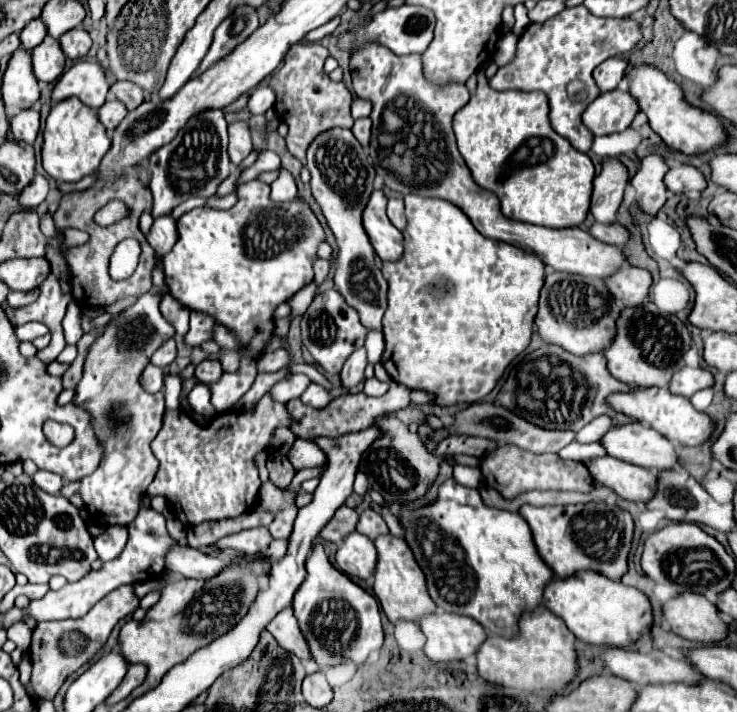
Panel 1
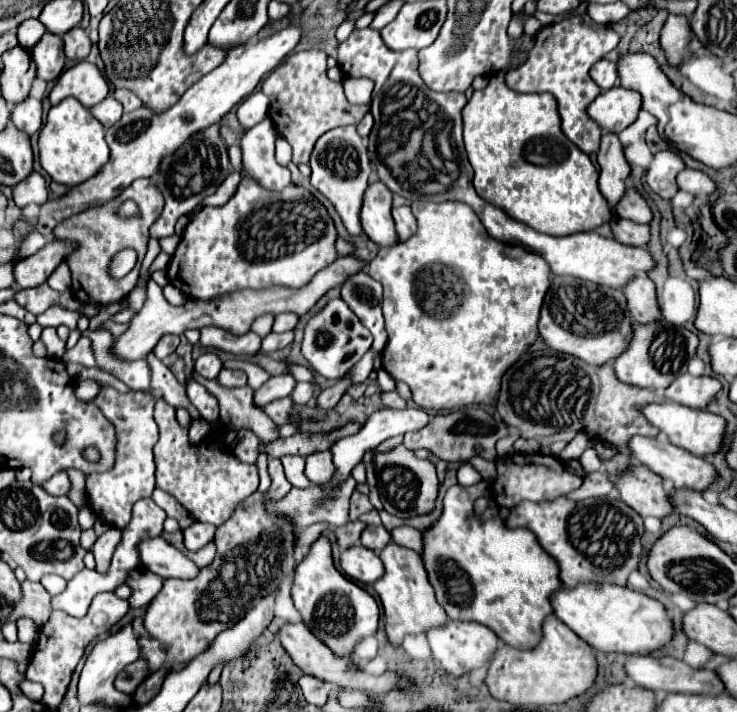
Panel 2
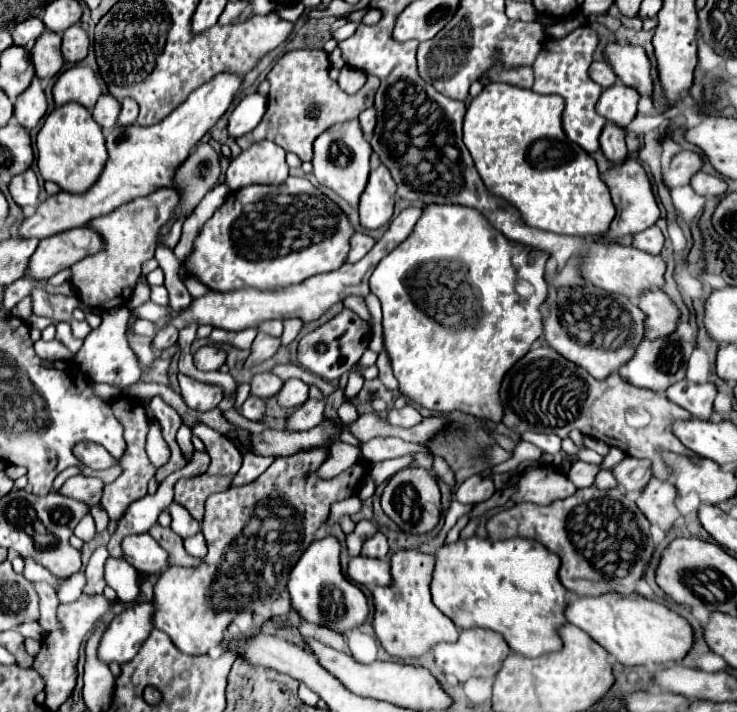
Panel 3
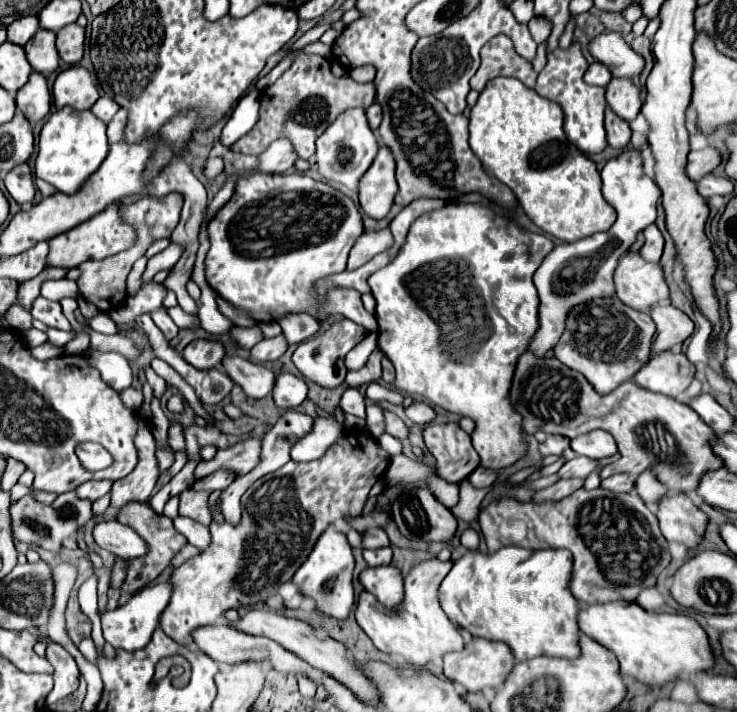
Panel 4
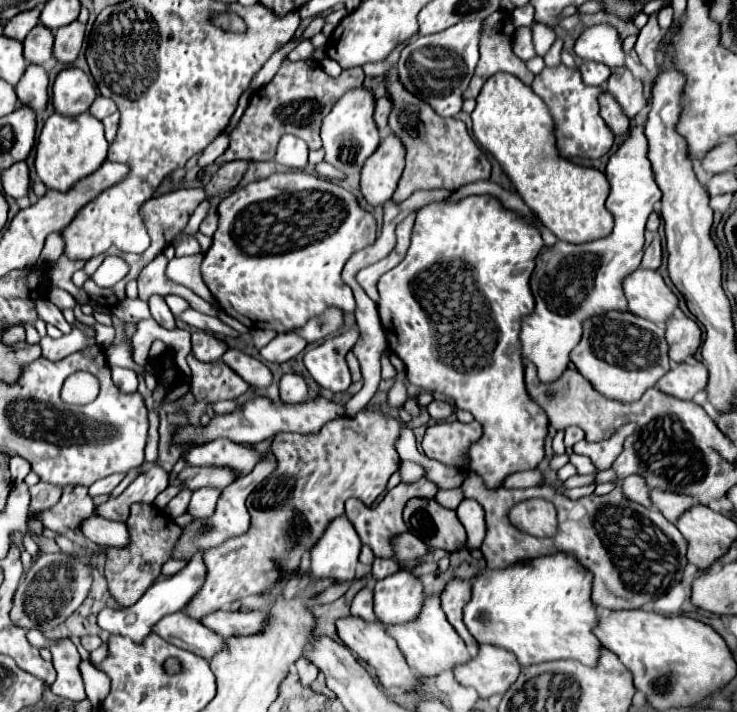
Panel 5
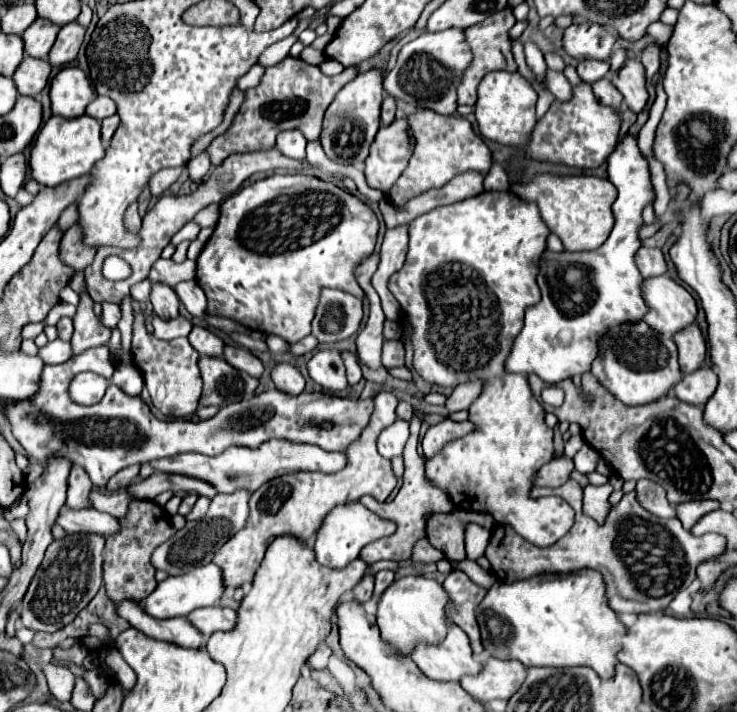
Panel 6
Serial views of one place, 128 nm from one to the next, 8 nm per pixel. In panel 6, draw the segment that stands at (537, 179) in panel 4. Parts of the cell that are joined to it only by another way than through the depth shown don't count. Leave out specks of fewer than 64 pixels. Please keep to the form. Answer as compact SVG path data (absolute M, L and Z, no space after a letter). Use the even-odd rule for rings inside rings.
M492 72L486 74L478 86L478 102L474 106L480 134L486 140L510 148L524 148L536 126L536 92L530 82L518 72ZM550 172L536 174L530 182L516 186L516 196L526 202L536 202L542 220L554 232L566 250L594 250L606 242L614 228L612 202L616 200L616 188L606 178L598 176L556 176Z

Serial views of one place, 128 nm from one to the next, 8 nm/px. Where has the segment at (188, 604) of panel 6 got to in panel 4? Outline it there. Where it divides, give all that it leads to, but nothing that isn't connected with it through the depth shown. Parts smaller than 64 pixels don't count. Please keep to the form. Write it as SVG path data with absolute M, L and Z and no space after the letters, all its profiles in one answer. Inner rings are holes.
M176 516L174 518L174 528L178 532L182 532L186 536L186 540L198 548L206 548L208 546L208 528L192 518L184 518L184 516ZM152 584L142 588L136 596L132 596L124 606L118 606L116 610L104 610L102 612L102 630L104 630L104 640L114 646L116 650L126 650L132 652L136 648L144 648L152 636L152 632L158 626L160 612L166 608L170 600L170 588L168 584Z

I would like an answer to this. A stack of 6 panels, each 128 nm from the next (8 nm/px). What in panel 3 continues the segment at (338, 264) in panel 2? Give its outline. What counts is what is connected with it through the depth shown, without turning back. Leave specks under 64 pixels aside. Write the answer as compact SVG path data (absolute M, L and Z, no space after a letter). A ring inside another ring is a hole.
M406 208L402 210L388 226L388 230L384 232L382 240L376 242L376 246L356 264L344 262L340 270L332 270L326 274L316 274L300 284L294 286L286 286L286 288L274 288L274 290L256 290L256 288L242 288L242 290L232 290L232 292L208 292L200 298L194 298L194 302L182 310L178 310L176 314L168 316L162 322L154 322L156 328L160 330L164 324L170 324L178 330L190 326L190 324L210 324L214 328L224 328L224 330L244 330L244 328L252 328L258 326L264 320L270 318L280 318L280 320L288 320L288 318L300 318L304 322L308 320L316 320L320 318L332 304L344 300L346 296L366 296L370 292L368 288L368 278L372 274L372 270L376 268L376 264L390 254L396 246L400 246L400 242L404 242L412 230L416 220L420 218L422 208Z

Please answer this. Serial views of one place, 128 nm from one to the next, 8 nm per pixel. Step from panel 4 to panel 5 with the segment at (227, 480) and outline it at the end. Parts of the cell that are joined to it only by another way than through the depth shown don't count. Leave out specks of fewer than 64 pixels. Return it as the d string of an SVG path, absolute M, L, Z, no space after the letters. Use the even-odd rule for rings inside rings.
M198 488L192 492L188 510L192 510L196 518L208 518L214 512L218 496L220 492L216 492L216 488Z

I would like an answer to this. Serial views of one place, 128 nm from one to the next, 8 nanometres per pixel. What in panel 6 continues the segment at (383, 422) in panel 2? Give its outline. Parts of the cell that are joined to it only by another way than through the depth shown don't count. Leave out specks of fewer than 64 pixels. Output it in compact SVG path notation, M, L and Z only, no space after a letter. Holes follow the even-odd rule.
M466 382L462 386L456 386L454 392L446 400L446 410L448 412L458 412L458 410L468 410L472 400L480 394L482 384L480 382Z

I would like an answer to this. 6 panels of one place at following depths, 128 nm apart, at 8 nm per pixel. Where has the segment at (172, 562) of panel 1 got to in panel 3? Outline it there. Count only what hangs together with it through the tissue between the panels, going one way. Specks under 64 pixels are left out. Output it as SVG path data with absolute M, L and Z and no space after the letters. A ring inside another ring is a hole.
M148 534L124 538L124 560L142 574L156 574L170 568L168 552Z

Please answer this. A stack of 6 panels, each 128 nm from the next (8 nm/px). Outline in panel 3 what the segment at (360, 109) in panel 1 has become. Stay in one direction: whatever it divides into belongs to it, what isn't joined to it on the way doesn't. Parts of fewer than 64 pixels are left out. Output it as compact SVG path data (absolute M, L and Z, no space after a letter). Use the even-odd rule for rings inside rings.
M344 66L344 68L340 70L338 84L340 84L340 88L342 88L344 92L354 94L356 90L360 90L360 88L364 86L364 82L366 82L366 74L364 74L364 72L352 70L352 68L348 68L348 66Z

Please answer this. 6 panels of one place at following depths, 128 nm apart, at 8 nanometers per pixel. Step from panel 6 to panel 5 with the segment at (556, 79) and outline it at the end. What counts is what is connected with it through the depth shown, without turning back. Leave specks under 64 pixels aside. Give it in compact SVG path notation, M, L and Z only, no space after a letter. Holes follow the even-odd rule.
M556 38L556 42L552 44L552 48L548 50L548 54L544 56L546 66L556 66L556 64L560 64L560 50L562 50L562 40Z

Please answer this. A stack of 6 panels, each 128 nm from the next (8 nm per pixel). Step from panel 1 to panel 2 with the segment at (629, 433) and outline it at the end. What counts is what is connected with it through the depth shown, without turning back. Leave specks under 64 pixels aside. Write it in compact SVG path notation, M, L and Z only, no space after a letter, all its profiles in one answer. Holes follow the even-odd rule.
M632 436L626 446L628 446L628 452L630 452L628 458L630 458L632 462L640 462L640 464L648 466L654 474L658 474L658 476L662 476L662 478L670 478L676 488L688 486L688 488L694 488L694 490L702 492L702 490L714 480L714 476L716 476L716 470L714 470L714 466L712 466L710 462L706 462L704 458L694 456L694 454L690 454L690 452L674 446L674 444L668 442L666 438Z

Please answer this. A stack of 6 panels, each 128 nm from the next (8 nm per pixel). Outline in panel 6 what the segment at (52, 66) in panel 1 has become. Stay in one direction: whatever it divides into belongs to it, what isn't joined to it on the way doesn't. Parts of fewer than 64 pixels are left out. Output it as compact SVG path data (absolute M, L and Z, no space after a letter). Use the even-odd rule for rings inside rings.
M36 18L24 32L24 54L32 56L32 58L40 58L46 60L48 52L56 40L58 34L58 26L56 24L48 24L48 20L40 20Z

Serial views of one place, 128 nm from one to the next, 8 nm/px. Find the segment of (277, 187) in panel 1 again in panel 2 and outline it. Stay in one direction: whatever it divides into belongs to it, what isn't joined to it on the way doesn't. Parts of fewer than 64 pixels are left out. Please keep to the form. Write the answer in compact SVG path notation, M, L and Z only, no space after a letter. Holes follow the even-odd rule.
M270 118L246 130L240 142L244 162L242 176L256 178L256 182L260 182L268 190L282 190L292 184L292 180L290 170L274 160L274 140L276 128Z

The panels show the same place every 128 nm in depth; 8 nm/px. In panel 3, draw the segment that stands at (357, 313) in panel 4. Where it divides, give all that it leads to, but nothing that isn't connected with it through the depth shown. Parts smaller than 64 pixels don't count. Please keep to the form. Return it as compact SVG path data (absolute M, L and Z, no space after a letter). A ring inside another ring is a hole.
M346 298L346 300L344 300L344 306L356 310L364 320L368 320L368 310L366 310L366 304L364 304L362 298Z

